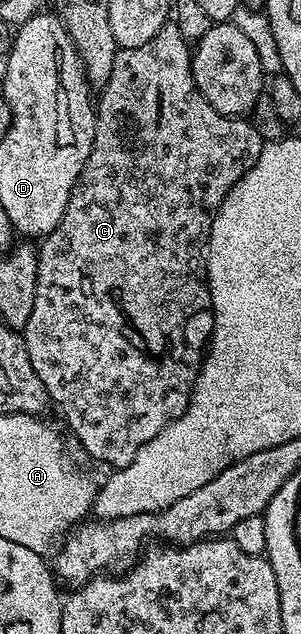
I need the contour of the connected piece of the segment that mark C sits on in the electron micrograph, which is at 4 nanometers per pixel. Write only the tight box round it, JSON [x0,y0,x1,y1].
[23,22,263,470]

